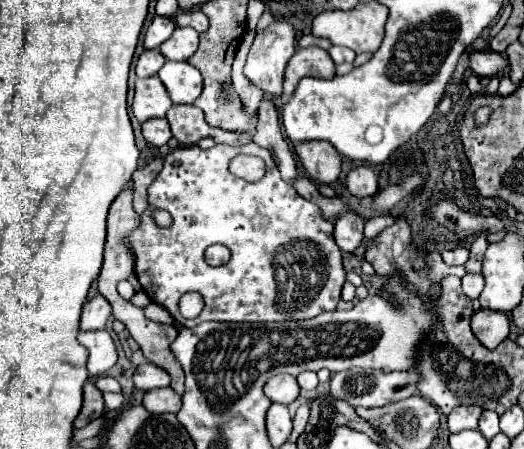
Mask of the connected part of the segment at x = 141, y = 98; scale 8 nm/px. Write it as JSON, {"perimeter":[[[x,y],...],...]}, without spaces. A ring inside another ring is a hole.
{"perimeter":[[[158,76],[136,80],[132,110],[138,122],[146,122],[150,118],[164,118],[170,106],[172,106],[172,100],[164,84],[158,80]]]}

